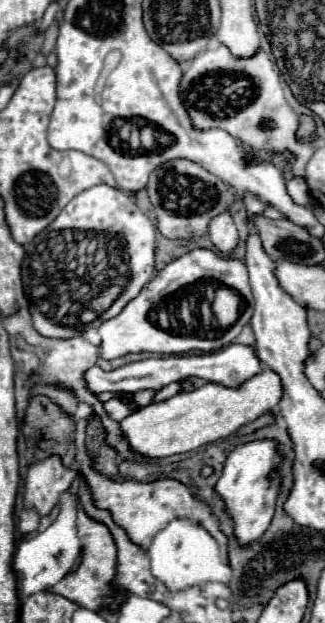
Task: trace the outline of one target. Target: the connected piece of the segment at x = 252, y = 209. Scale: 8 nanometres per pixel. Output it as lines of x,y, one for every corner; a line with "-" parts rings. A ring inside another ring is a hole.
246,192
242,200
244,200
244,210
246,210
246,214
248,214
250,218
254,218
254,216
262,216
264,210
268,208
266,202
262,202
260,198
256,198
256,196
250,194
250,192

